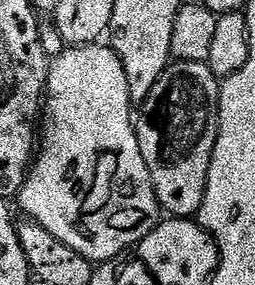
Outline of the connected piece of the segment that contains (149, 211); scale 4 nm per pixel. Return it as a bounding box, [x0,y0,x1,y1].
[19,44,159,264]

